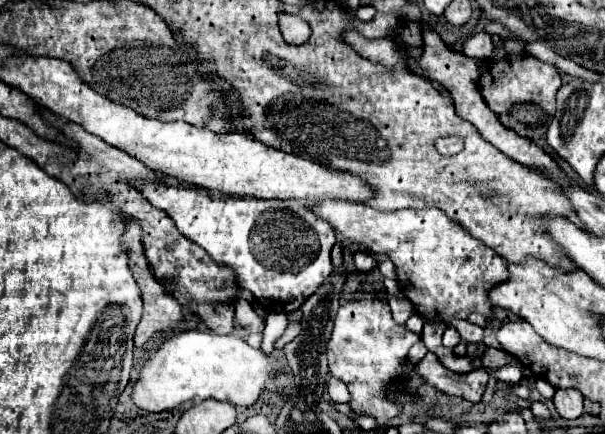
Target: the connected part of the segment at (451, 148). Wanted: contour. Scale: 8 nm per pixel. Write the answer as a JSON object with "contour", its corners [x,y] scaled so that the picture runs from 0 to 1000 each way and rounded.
{"contour":[[[739,316],[739,320],[722,320],[719,339],[732,353],[732,357],[749,357],[759,353],[765,343],[765,325],[759,316]]]}

